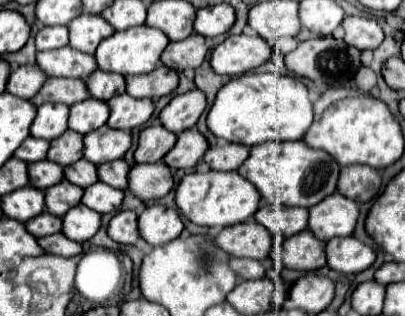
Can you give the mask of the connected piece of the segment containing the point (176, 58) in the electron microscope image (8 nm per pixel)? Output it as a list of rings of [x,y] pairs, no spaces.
[[[191,34],[189,38],[181,42],[169,42],[169,46],[163,50],[161,62],[167,68],[175,70],[187,70],[187,68],[199,68],[207,56],[209,48],[205,44],[205,38],[201,34]]]

